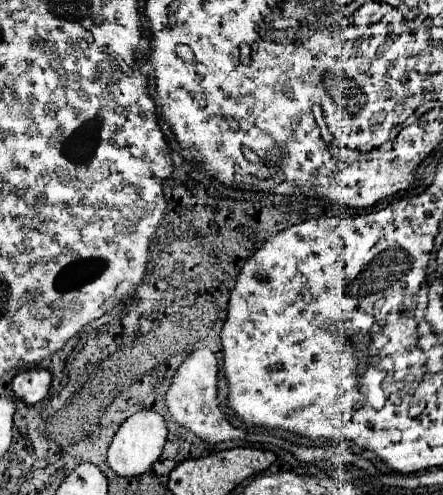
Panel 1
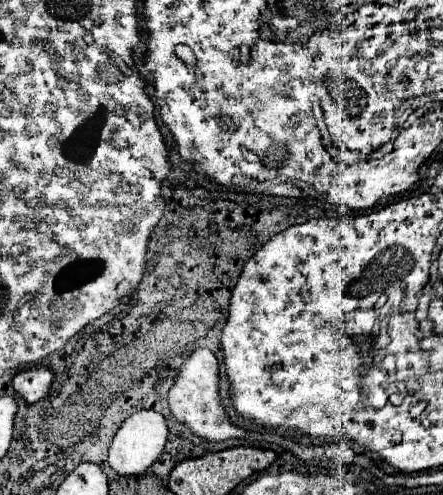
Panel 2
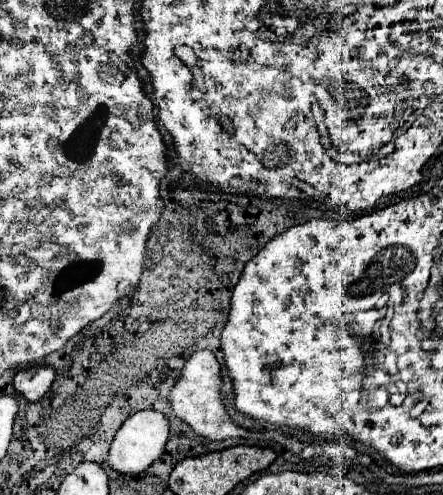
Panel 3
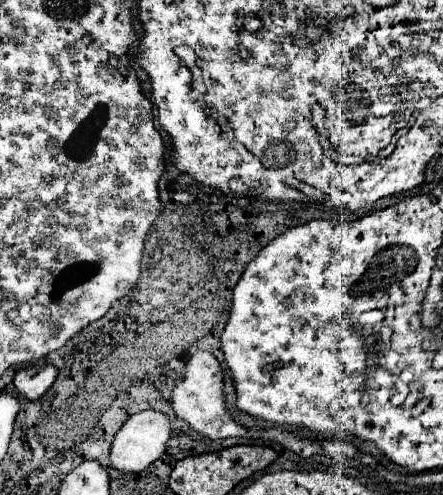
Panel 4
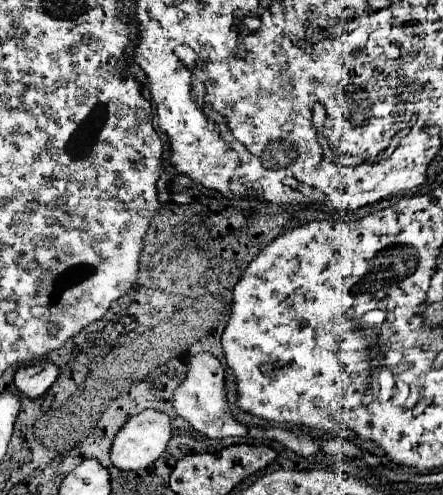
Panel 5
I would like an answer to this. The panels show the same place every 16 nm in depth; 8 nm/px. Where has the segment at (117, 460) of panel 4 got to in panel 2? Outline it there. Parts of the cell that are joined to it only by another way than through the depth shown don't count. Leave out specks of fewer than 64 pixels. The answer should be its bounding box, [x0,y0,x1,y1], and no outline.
[108,410,168,476]

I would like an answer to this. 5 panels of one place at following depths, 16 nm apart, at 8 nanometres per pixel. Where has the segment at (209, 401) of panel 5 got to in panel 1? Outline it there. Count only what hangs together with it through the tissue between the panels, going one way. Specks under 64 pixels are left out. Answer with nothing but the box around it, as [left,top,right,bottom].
[166,348,246,442]

